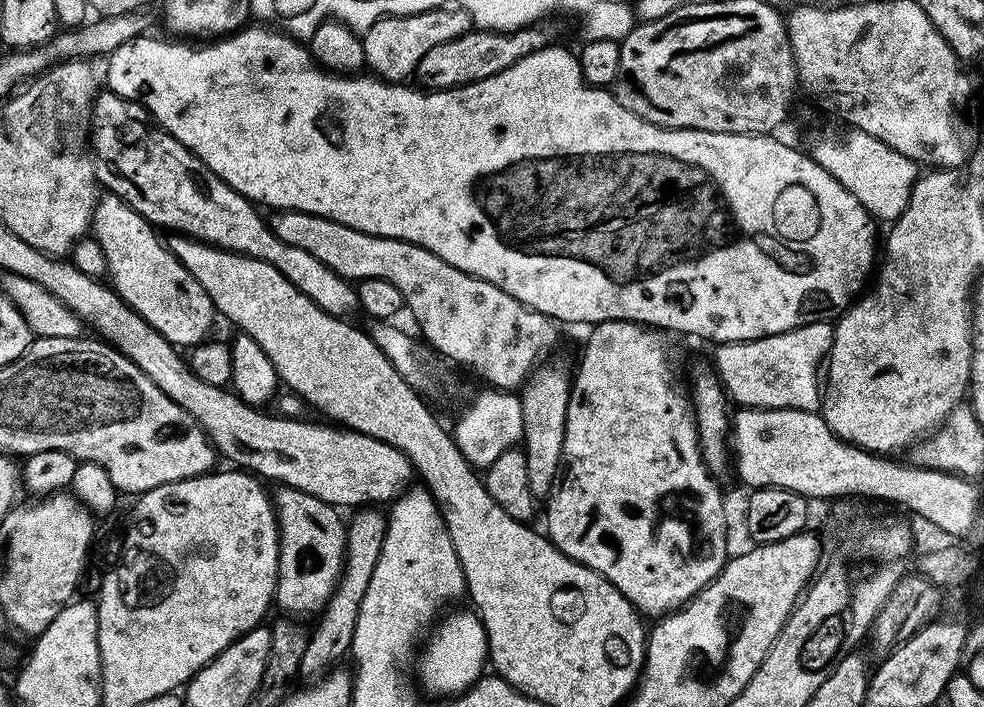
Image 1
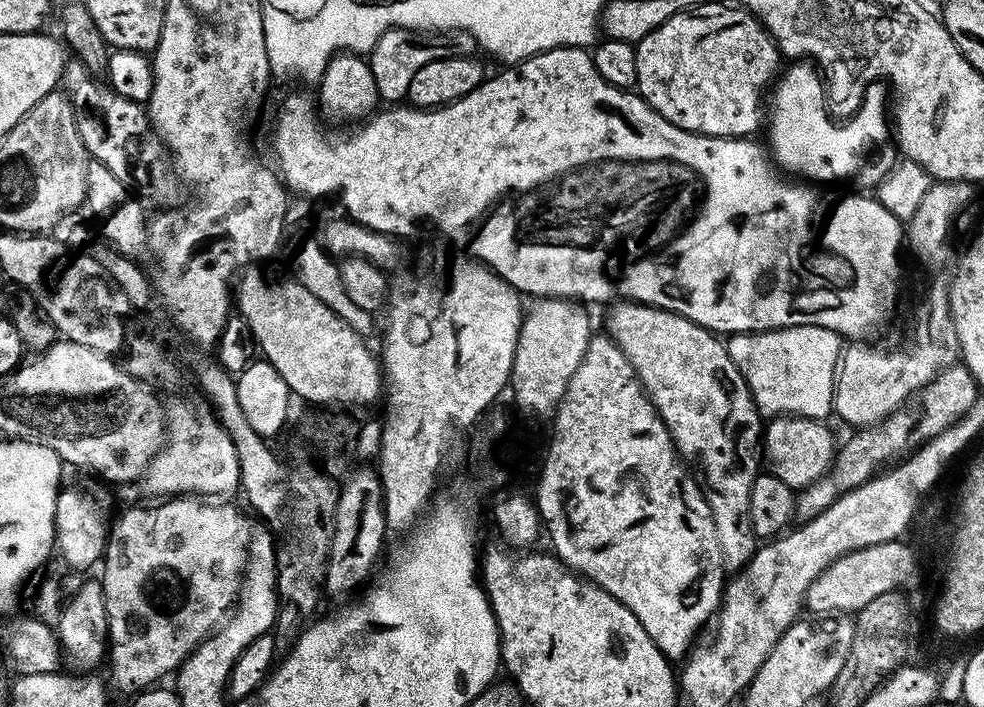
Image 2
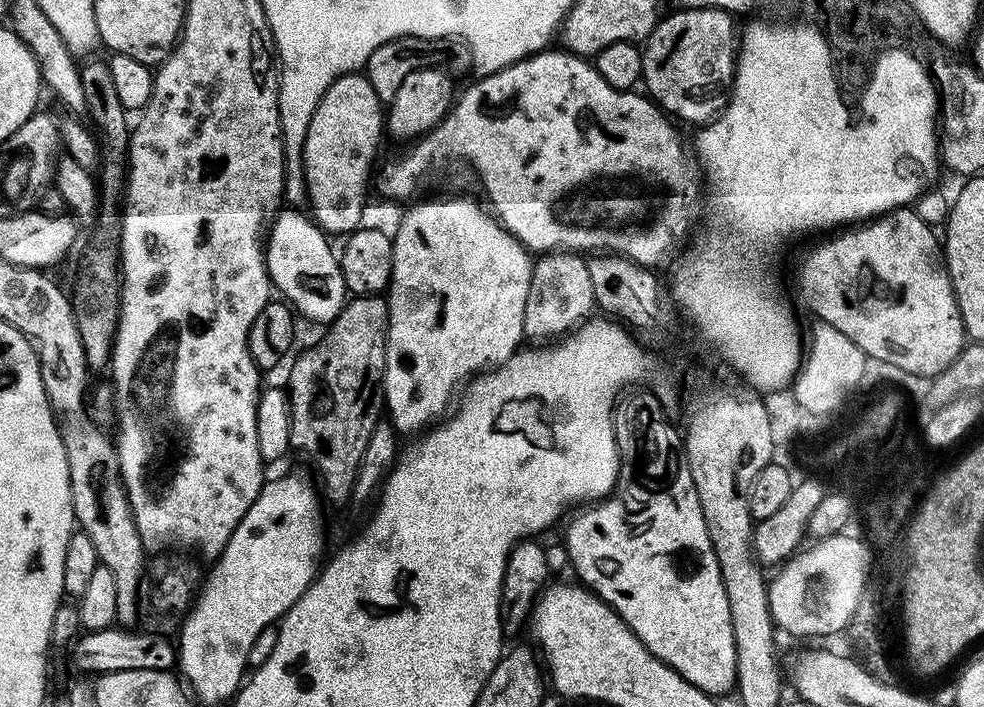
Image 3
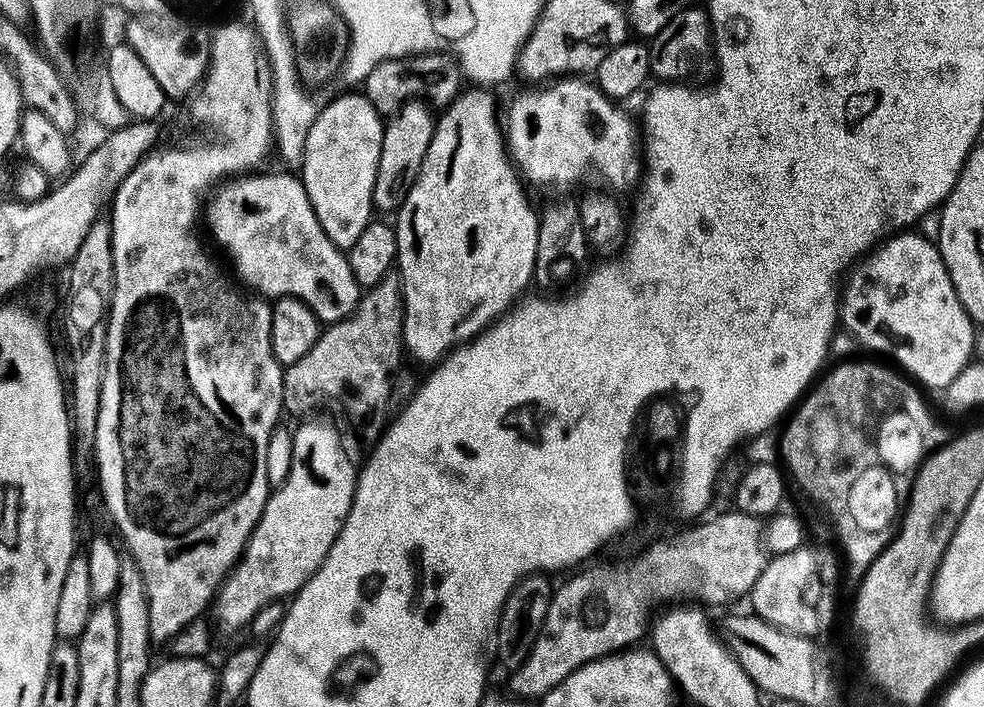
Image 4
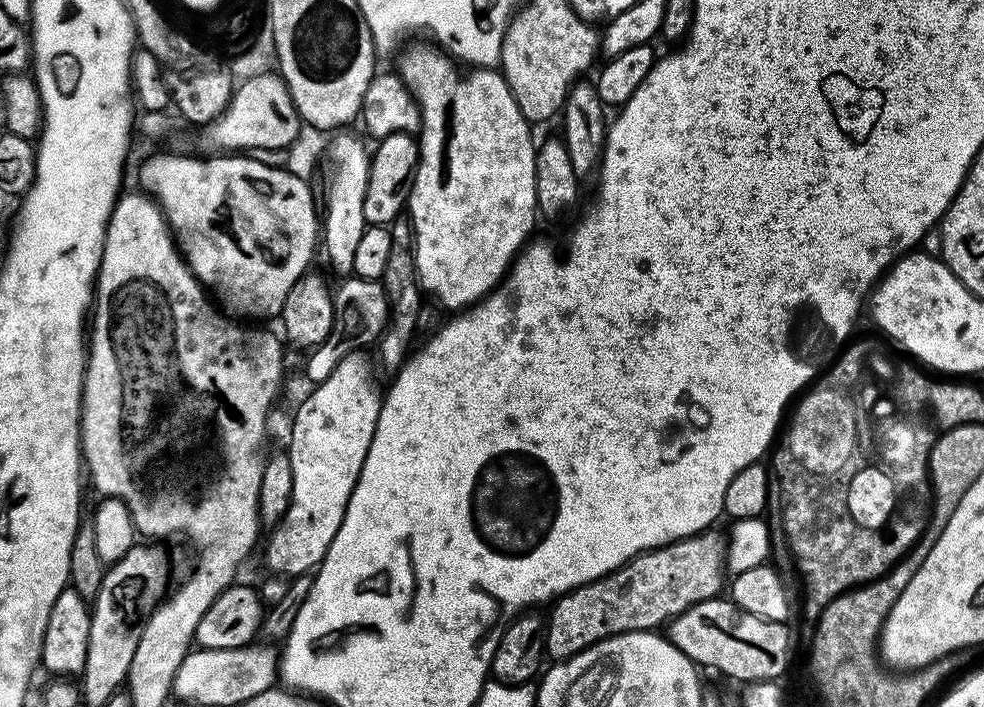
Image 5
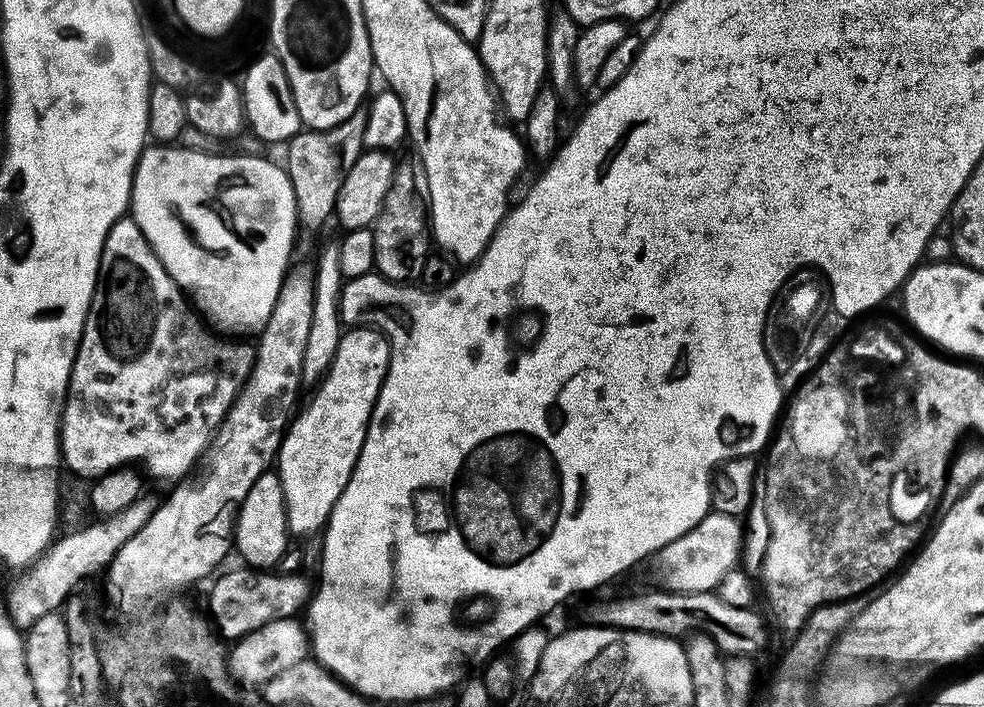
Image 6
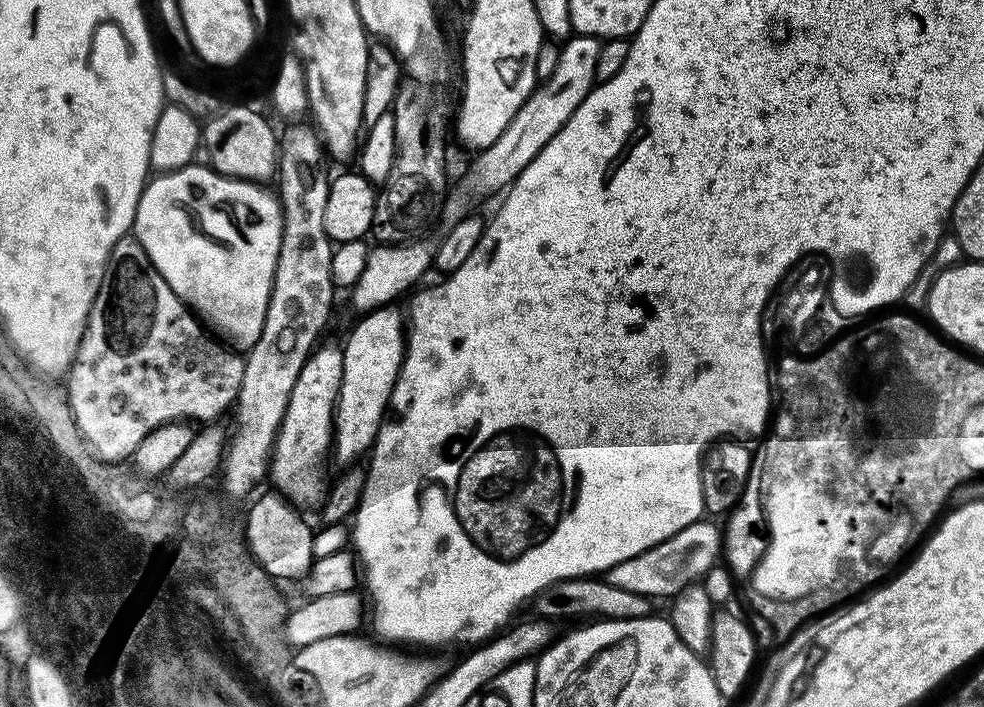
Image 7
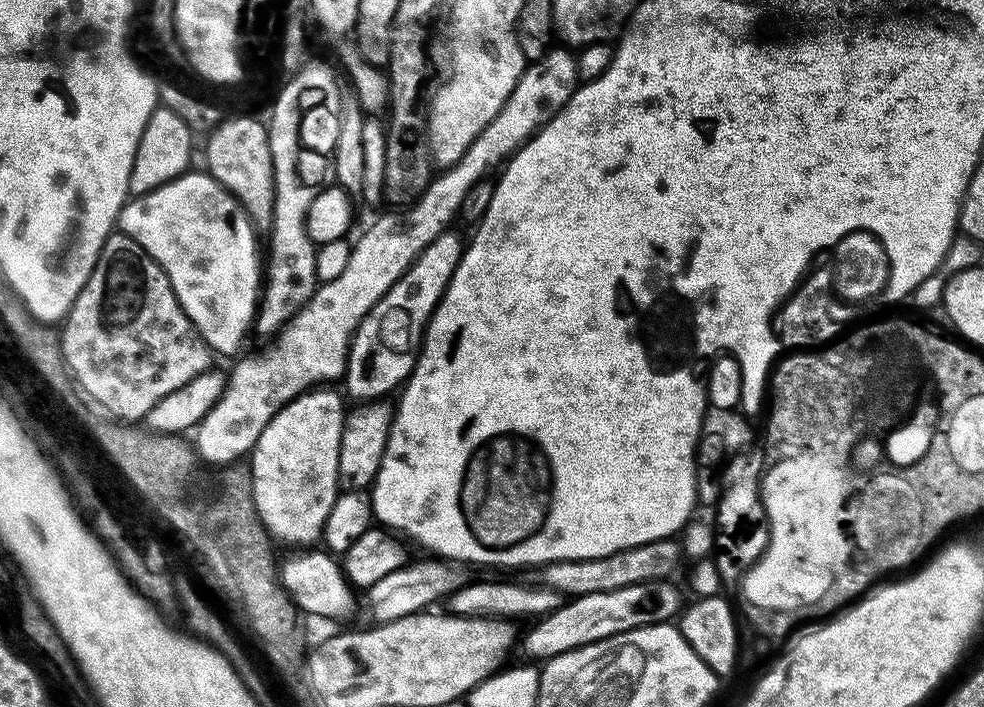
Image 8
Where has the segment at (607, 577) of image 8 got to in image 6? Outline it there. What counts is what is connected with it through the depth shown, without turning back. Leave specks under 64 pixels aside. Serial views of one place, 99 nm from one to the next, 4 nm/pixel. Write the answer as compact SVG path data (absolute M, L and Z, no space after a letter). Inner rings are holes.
M709 511L686 534L674 538L651 557L652 572L666 592L716 592L722 578L737 567L744 547L744 529L734 516Z

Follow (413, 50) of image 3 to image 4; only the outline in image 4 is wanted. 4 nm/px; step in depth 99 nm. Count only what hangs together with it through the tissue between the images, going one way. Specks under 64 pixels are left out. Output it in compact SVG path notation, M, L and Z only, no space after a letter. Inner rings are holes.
M422 52L418 56L403 56L401 60L387 60L374 66L374 70L370 70L370 74L364 80L362 92L381 116L388 118L399 112L401 106L419 97L416 95L423 90L424 84L440 84L441 105L451 104L462 91L460 80L462 81L460 65L451 55Z

